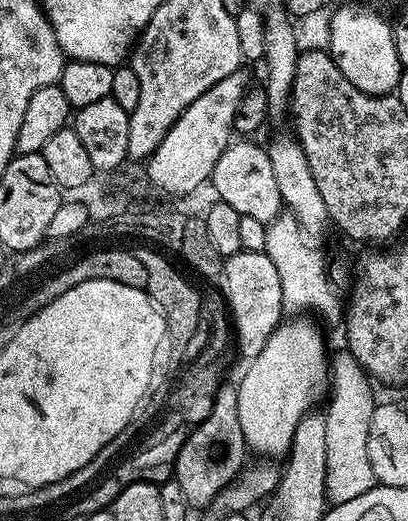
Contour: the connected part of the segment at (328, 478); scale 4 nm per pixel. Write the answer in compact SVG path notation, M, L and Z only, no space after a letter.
M346 349L332 354L329 359L329 398L325 403L325 444L328 456L325 465L325 489L328 504L353 501L353 497L361 497L361 493L369 493L369 489L377 486L373 465L369 465L369 417L373 417L373 409L377 396L371 392L372 380L366 371Z

